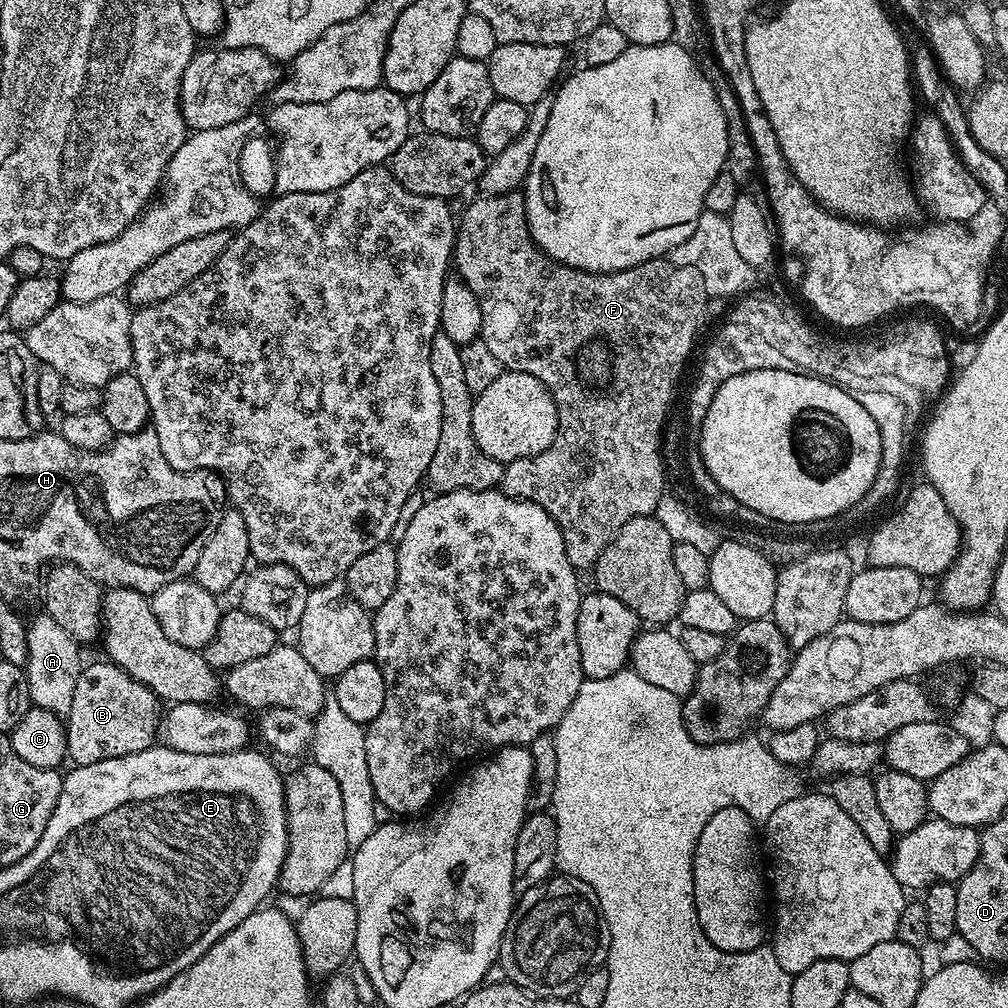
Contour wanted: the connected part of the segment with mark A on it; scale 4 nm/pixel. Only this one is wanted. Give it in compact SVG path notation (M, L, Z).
M39 614L28 624L28 662L26 671L30 698L33 705L42 710L50 710L55 716L67 717L70 702L74 702L74 686L78 682L78 674L82 667L80 660L81 645L77 644L54 618L47 614Z

